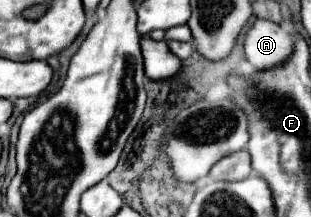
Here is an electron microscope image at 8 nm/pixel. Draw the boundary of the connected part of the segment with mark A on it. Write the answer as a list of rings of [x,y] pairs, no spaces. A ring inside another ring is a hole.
[[[258,19],[244,41],[246,59],[258,71],[270,71],[284,65],[294,51],[294,37],[272,21]]]

